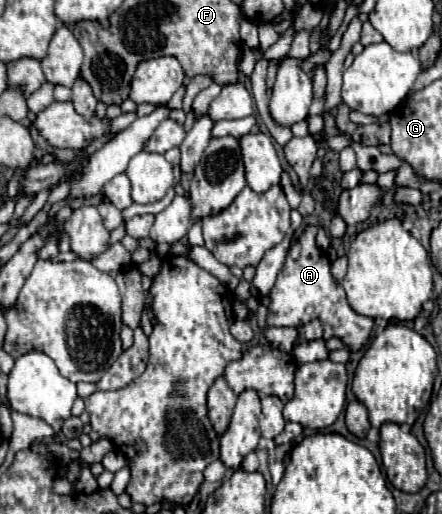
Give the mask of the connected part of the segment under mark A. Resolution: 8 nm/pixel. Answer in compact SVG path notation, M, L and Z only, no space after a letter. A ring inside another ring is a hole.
M307 225L299 239L291 245L287 261L277 277L277 283L273 285L269 293L269 307L267 307L267 325L269 327L299 327L303 323L309 323L311 319L323 319L323 339L339 337L349 351L359 351L371 335L373 329L373 319L355 313L351 307L347 307L347 297L343 287L333 279L331 273L331 261L325 251L321 251L315 243L317 235L317 225ZM339 313L339 321L337 319ZM345 319L345 321L343 321ZM361 335L367 337L363 339Z

